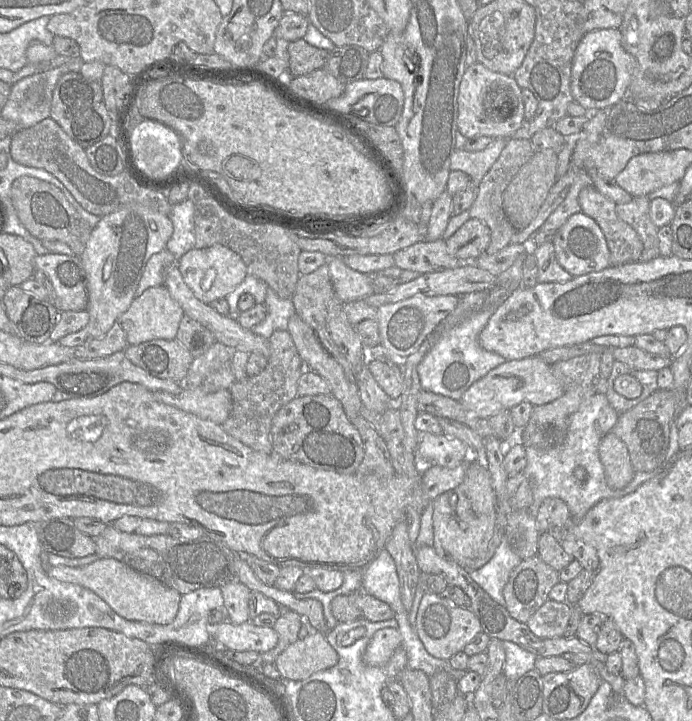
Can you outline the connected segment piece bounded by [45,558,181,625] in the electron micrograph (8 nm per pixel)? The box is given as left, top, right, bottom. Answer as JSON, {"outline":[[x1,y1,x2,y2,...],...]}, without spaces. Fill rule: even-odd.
{"outline":[[99,558,82,567,59,565,45,566,45,569,50,577,93,591,118,615,127,620,160,625,170,624,179,609,181,594,178,591,164,585,152,576,137,572,114,558]]}

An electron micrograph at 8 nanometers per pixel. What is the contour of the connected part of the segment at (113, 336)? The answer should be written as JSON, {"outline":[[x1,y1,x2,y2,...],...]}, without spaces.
{"outline":[[119,321,101,338,92,339,75,347,75,356,80,359,94,359,109,356,128,347,125,332]]}

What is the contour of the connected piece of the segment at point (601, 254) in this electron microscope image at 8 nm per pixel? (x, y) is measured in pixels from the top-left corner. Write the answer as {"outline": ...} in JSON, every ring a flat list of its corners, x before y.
{"outline":[[581,211,572,214,567,221,556,230,552,242,558,263,574,277,600,271,610,266,610,252,601,228,594,219]]}

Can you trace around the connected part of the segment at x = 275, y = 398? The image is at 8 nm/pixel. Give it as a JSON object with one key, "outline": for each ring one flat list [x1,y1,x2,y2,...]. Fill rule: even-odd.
{"outline":[[277,330,268,339,270,356,264,370,255,376,247,376,242,381,235,381,230,389,232,411,222,424,224,431,249,448,270,454,271,425,275,414,281,407,297,397,298,381,301,374,308,369,296,349,290,333]]}

